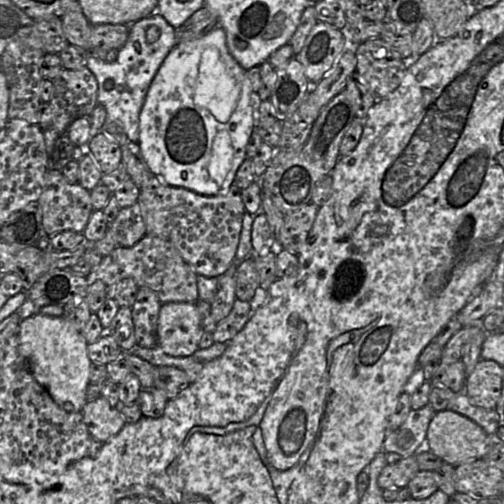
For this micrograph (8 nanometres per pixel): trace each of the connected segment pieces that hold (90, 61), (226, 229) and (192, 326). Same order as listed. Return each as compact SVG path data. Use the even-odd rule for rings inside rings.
M158 12L129 25L126 43L118 50L115 61L106 62L88 54L86 67L94 74L98 83L98 104L106 110L106 122L120 126L129 141L139 140L139 114L148 88L162 62L176 45L175 28Z
M154 175L145 186L141 187L137 203L146 225L146 234L155 235L172 243L197 275L218 277L235 261L242 221L246 212L241 189L235 184L232 184L225 193L205 196L184 187L166 184Z
M162 303L157 323L157 345L170 356L191 356L199 349L204 332L202 318L195 303Z

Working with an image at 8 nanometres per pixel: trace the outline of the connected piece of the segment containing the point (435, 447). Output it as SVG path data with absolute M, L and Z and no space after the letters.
M451 410L436 412L431 420L426 439L426 448L444 462L456 467L476 459L483 459L493 445L493 436L488 435L471 419Z

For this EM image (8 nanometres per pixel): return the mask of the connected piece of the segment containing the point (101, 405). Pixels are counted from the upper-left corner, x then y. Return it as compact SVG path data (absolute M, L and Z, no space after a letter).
M103 396L88 401L82 414L92 438L105 443L125 425L119 407L112 406Z

